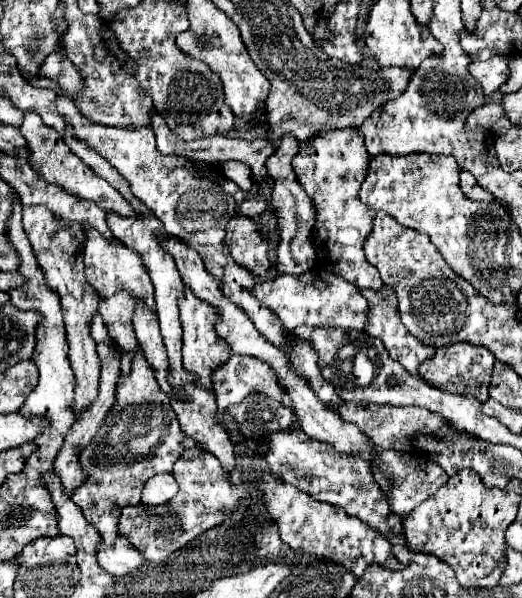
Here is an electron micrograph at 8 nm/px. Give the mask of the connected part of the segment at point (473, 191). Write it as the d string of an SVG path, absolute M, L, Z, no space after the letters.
M460 172L460 188L462 188L462 192L464 192L468 198L472 198L472 200L494 202L494 198L492 198L484 188L480 188L478 182L476 182L476 178L472 178L472 174L468 174L468 172Z

